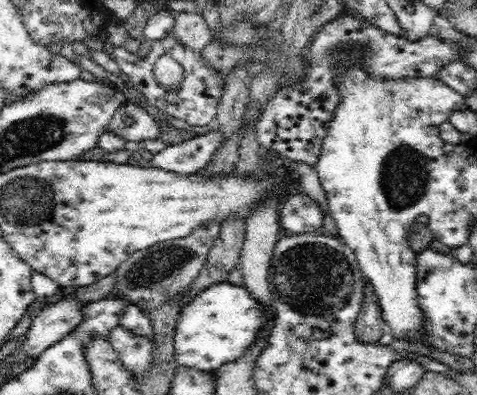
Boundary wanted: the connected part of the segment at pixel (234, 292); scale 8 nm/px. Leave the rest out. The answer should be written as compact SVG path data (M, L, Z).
M229 282L217 283L203 289L199 295L181 307L175 325L173 343L178 366L211 372L219 365L239 359L253 345L261 329L271 329L274 313L270 313L245 286Z

